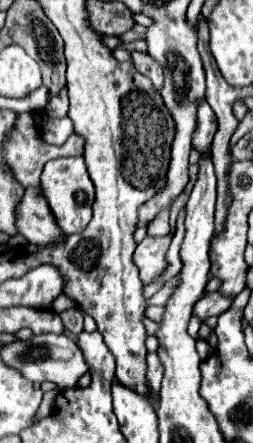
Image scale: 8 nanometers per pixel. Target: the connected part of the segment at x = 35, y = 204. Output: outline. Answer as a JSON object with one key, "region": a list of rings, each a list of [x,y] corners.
{"region":[[[28,188],[22,204],[18,206],[18,228],[20,234],[36,246],[52,246],[66,240],[66,234],[60,232],[56,218],[52,216],[48,202],[40,196],[40,190]]]}

